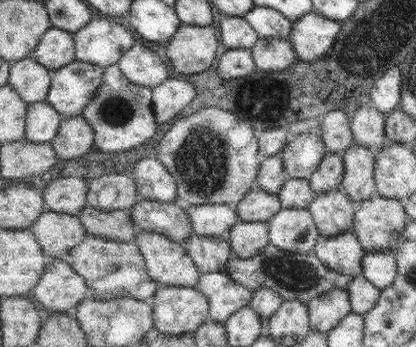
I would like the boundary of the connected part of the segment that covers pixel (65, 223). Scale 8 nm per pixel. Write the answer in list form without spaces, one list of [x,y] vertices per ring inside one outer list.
[[[48,209],[40,216],[39,220],[36,220],[36,223],[30,230],[36,235],[49,259],[62,258],[64,254],[70,253],[75,246],[84,243],[85,237],[88,234],[87,229],[78,216],[54,212]]]

